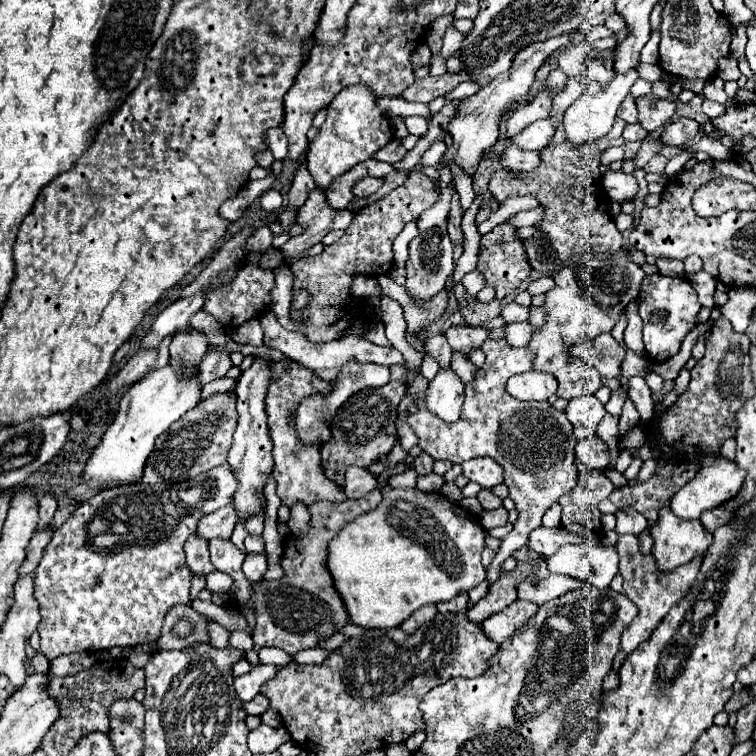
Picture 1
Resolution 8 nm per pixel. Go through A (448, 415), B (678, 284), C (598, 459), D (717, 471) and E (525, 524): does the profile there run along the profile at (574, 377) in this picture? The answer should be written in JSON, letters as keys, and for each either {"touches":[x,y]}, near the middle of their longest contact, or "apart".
{"A":"apart","B":{"touches":[640,286]},"C":"apart","D":"apart","E":{"touches":[531,358]}}

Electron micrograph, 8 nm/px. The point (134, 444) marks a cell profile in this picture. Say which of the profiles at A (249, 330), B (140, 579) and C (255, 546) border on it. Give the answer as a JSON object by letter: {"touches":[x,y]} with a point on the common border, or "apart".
{"A":"apart","B":{"touches":[118,485]},"C":"apart"}

